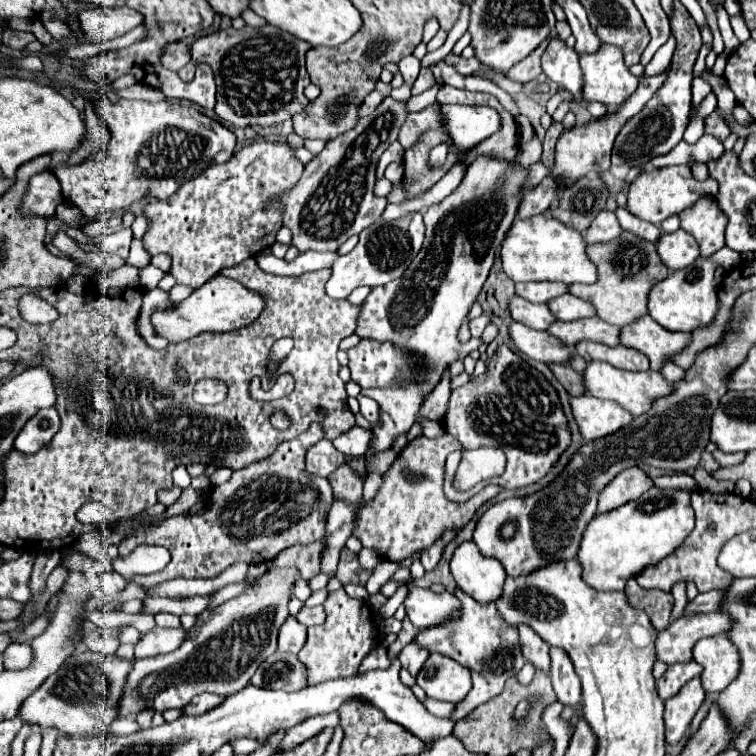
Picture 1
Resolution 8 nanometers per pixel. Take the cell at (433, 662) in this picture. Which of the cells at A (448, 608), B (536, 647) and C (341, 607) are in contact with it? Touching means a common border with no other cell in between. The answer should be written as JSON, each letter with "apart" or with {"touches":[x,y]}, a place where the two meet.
{"A":"apart","B":"apart","C":"apart"}

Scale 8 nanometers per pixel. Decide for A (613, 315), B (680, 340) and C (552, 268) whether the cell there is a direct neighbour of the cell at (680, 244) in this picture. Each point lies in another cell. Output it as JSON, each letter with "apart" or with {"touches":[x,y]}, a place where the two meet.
{"A":{"touches":[661,259]},"B":"apart","C":"apart"}

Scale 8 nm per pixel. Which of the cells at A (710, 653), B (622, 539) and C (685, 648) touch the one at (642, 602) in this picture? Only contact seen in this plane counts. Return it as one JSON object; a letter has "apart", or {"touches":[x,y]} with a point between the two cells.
{"A":"apart","B":{"touches":[626,582]},"C":{"touches":[664,626]}}

